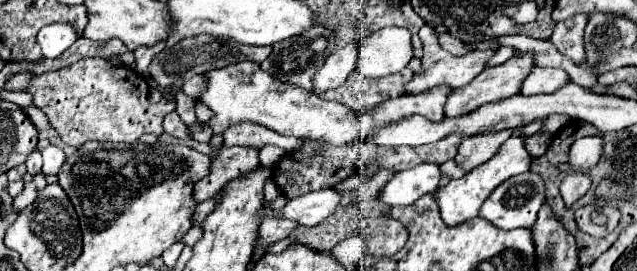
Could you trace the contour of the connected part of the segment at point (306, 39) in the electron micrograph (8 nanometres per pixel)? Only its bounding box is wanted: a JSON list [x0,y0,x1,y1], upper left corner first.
[261,24,337,92]

